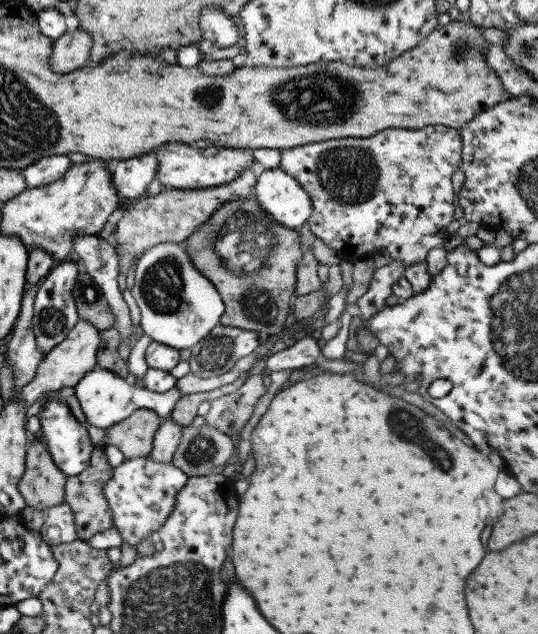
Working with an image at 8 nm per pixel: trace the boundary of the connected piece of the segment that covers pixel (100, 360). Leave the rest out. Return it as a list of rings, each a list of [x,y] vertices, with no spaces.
[[[113,327],[101,330],[102,338],[97,352],[97,363],[100,369],[108,369],[119,377],[129,379],[129,367],[119,356],[120,333]]]

